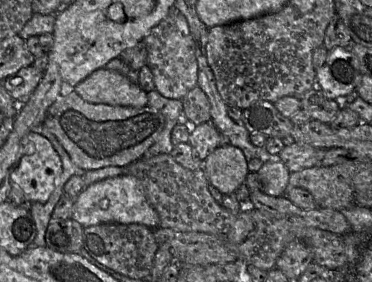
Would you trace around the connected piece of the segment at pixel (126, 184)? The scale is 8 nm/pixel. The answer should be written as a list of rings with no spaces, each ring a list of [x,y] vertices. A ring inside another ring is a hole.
[[[129,174],[107,178],[85,187],[75,198],[72,219],[83,227],[108,223],[137,223],[155,229],[160,222],[157,211],[145,196],[140,180]]]

